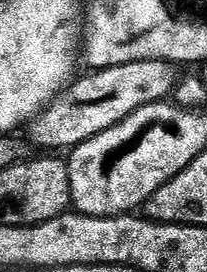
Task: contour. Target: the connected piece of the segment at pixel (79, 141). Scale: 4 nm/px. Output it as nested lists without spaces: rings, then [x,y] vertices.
[[[133,61],[129,65],[104,67],[94,73],[87,73],[91,75],[85,76],[84,79],[82,77],[76,78],[54,103],[30,124],[30,142],[36,148],[38,148],[37,146],[48,147],[51,150],[48,152],[51,153],[59,153],[62,147],[67,147],[66,149],[80,147],[85,141],[105,133],[105,129],[125,121],[125,117],[129,117],[137,109],[141,109],[145,105],[170,100],[174,96],[176,87],[181,82],[179,71],[180,68],[176,64],[166,63],[165,61]]]

